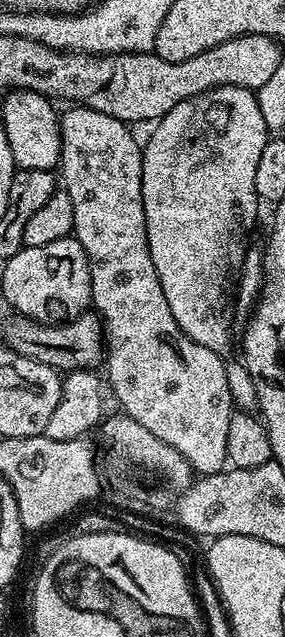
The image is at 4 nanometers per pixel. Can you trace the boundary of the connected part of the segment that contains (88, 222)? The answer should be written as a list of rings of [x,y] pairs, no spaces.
[[[71,106],[67,112],[65,112],[65,152],[69,157],[75,156],[75,188],[73,187],[73,195],[71,201],[73,202],[73,222],[75,227],[73,229],[73,235],[76,240],[81,242],[81,246],[85,250],[87,255],[87,260],[91,263],[91,302],[94,308],[94,311],[97,313],[100,320],[103,321],[103,335],[105,337],[105,365],[107,364],[107,376],[105,372],[105,380],[109,385],[111,383],[111,388],[115,391],[115,396],[119,399],[119,404],[126,415],[131,416],[137,422],[141,422],[141,426],[145,426],[145,430],[149,430],[149,434],[153,434],[157,438],[161,438],[161,442],[169,442],[169,446],[173,446],[173,450],[177,450],[184,458],[191,463],[192,469],[196,473],[202,474],[203,476],[211,476],[215,472],[224,471],[225,465],[227,464],[227,439],[229,438],[229,418],[233,411],[233,405],[231,405],[231,384],[227,381],[227,368],[223,365],[224,357],[220,353],[209,350],[205,346],[201,346],[197,342],[193,342],[185,333],[181,330],[181,326],[177,326],[177,322],[173,318],[173,310],[169,310],[169,302],[165,302],[165,290],[161,290],[161,282],[157,278],[157,270],[153,270],[153,258],[149,254],[149,242],[147,241],[147,227],[145,226],[145,210],[143,209],[143,191],[141,190],[141,182],[143,181],[143,150],[140,144],[140,141],[135,141],[135,136],[130,127],[124,124],[122,120],[113,118],[109,114],[101,114],[97,110],[92,108],[85,108],[82,106]]]

